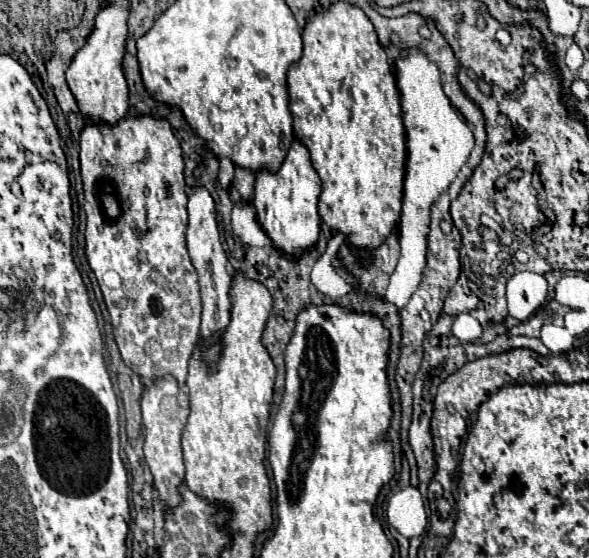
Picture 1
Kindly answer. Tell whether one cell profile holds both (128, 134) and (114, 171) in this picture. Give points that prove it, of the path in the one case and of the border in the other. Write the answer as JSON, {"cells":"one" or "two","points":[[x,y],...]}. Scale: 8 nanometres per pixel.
{"cells":"one","points":[[129,153]]}

